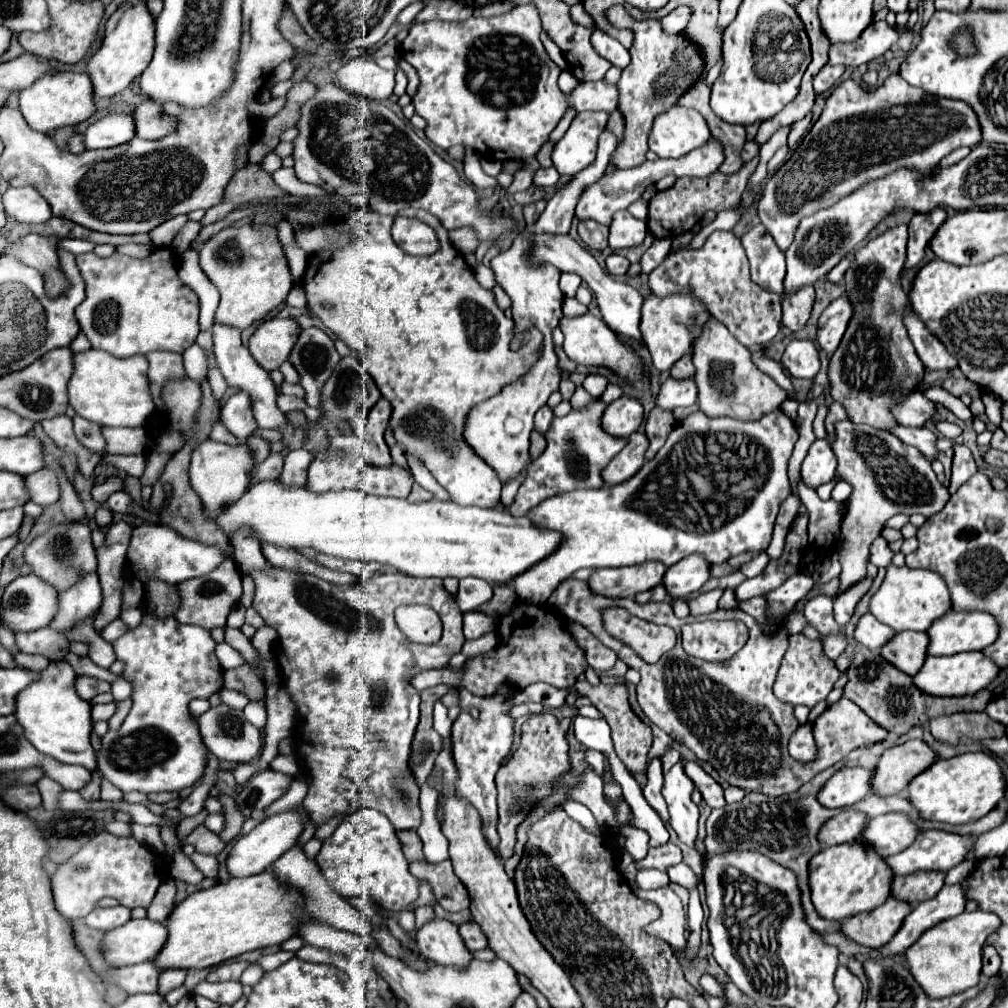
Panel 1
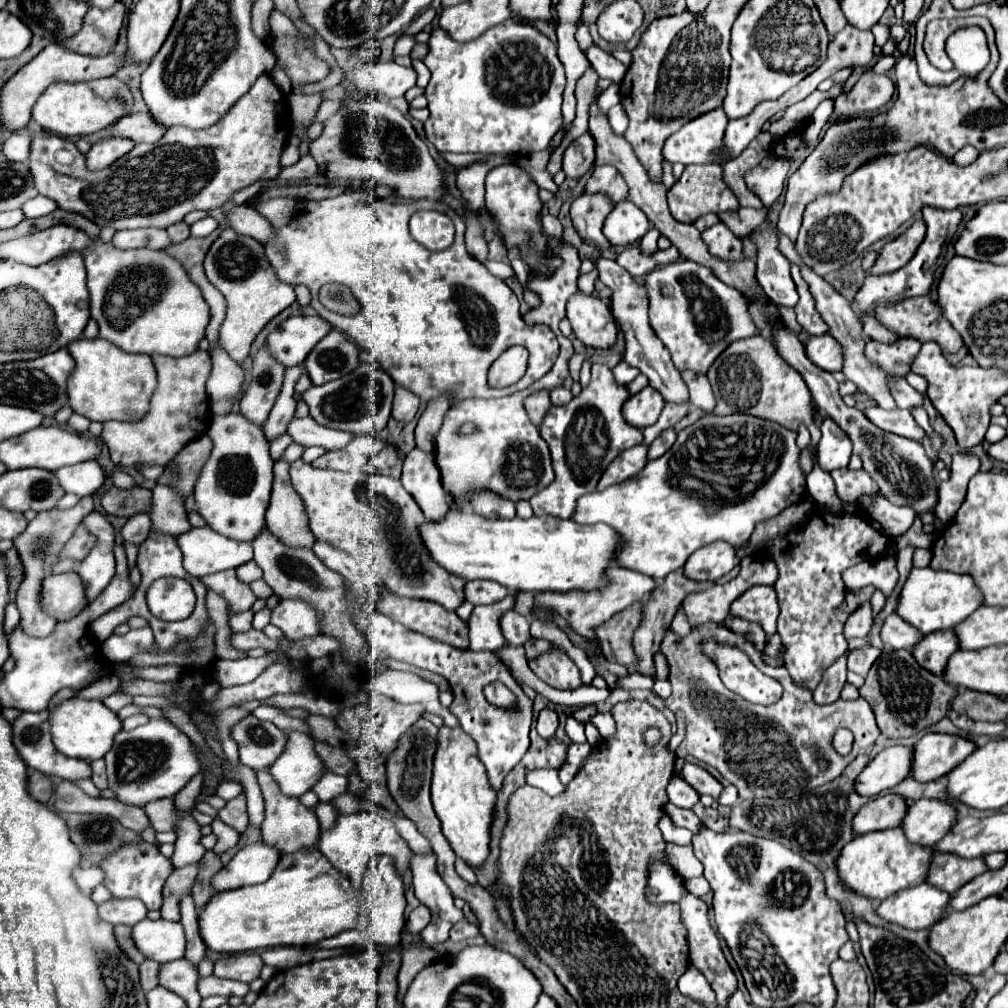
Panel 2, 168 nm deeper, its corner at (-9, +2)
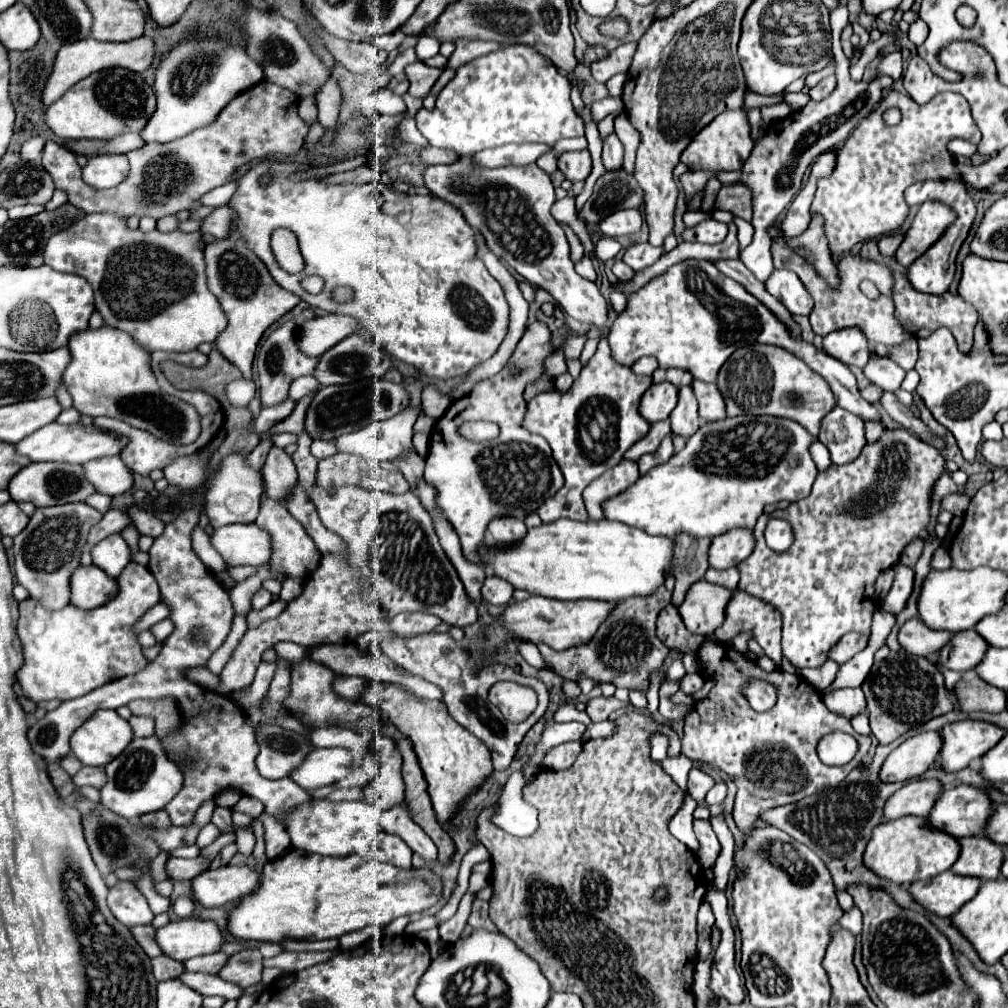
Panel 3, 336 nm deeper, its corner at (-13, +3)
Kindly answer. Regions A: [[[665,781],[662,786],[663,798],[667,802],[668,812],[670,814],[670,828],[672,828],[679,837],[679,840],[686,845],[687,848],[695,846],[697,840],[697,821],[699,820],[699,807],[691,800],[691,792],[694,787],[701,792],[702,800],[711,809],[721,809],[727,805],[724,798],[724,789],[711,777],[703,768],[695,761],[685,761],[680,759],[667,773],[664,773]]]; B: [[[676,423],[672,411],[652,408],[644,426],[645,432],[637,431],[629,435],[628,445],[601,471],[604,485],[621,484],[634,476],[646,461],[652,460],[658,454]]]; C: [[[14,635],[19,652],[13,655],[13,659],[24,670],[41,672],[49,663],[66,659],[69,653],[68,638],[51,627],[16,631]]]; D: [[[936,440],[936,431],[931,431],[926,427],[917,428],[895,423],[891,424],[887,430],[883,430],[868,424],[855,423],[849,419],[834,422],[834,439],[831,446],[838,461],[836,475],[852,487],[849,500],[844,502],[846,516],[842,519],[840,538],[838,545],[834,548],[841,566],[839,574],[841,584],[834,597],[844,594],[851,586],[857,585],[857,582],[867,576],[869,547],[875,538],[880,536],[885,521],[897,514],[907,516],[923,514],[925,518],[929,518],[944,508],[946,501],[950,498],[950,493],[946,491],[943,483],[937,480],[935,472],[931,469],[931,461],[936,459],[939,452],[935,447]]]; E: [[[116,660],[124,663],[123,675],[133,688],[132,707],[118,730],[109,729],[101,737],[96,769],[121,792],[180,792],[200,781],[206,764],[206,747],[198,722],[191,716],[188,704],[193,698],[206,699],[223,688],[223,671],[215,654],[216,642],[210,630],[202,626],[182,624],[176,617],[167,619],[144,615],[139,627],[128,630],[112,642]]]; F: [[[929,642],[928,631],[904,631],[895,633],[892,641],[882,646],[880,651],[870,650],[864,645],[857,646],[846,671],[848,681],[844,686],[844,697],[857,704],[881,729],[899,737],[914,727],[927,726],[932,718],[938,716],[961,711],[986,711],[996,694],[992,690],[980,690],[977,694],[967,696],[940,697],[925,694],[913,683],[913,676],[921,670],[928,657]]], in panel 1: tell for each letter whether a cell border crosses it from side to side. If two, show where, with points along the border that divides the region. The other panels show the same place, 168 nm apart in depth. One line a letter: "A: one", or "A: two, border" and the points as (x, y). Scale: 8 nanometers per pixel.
A: two, border (684, 760), (681, 763), (681, 768), (694, 786)
B: two, border (644, 432), (648, 440), (648, 446), (644, 451), (644, 458), (646, 460)
C: two, border (19, 651), (39, 653), (52, 661)
D: two, border (886, 430), (905, 443), (916, 447), (930, 461)
E: one
F: two, border (880, 651), (886, 659), (912, 677)

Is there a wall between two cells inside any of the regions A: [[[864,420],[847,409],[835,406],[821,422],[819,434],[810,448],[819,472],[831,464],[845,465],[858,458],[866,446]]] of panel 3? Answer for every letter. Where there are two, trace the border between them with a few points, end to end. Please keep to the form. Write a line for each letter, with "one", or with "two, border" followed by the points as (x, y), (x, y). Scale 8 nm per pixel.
A: two, border (817, 440), (826, 447), (833, 463)

